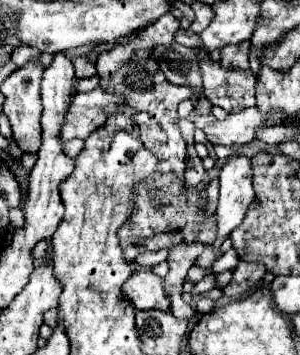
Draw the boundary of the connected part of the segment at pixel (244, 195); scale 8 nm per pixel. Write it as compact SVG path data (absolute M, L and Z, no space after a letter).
M243 155L231 157L219 173L221 179L221 195L219 195L219 207L217 207L217 219L219 219L219 237L213 243L215 249L221 247L223 239L241 225L249 205L255 199L253 189L253 169L251 159Z

